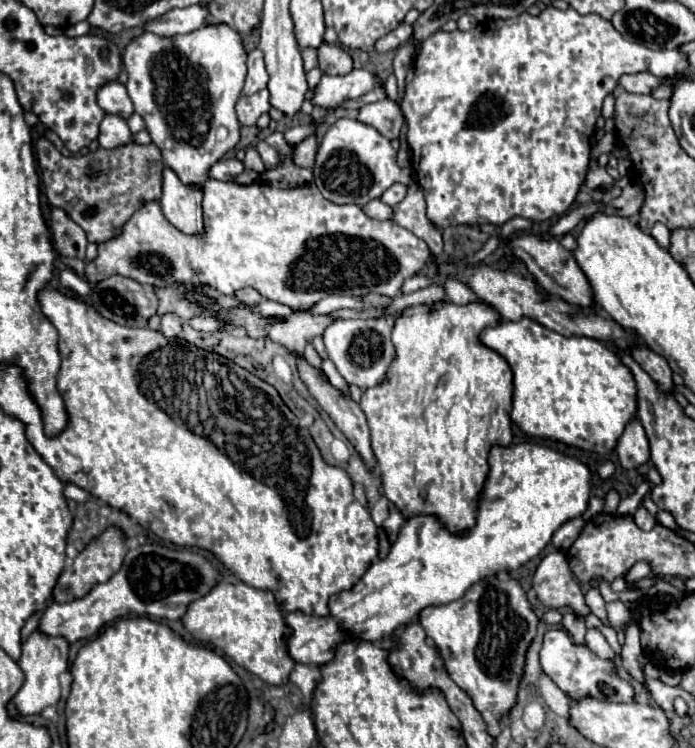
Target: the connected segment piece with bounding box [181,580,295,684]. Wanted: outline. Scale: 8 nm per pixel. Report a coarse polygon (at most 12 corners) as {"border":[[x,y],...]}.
{"border":[[221,580],[181,622],[269,684],[295,666],[269,590]]}

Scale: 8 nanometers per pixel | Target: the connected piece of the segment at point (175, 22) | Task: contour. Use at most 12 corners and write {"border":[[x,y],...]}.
{"border":[[207,4],[169,10],[145,24],[159,36],[199,30],[209,16]]}

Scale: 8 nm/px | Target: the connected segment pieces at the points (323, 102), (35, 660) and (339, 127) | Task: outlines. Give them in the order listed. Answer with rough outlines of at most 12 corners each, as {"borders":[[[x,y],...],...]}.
{"borders":[[[367,70],[345,76],[323,74],[313,106],[331,112],[377,86]],[[37,630],[17,662],[25,680],[13,696],[21,716],[59,702],[65,638]],[[341,118],[323,136],[315,184],[363,206],[413,184],[391,142]]]}

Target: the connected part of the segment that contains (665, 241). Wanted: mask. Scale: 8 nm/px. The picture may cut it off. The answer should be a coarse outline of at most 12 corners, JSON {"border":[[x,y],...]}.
{"border":[[655,222],[651,236],[663,248],[669,246],[669,228]]}

